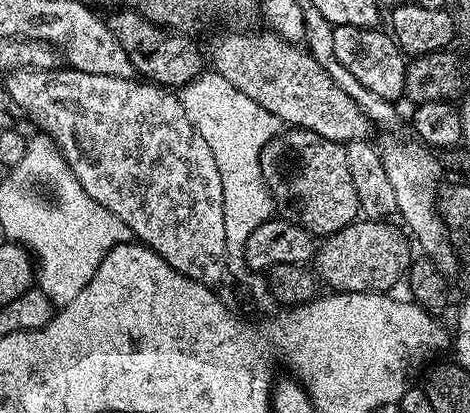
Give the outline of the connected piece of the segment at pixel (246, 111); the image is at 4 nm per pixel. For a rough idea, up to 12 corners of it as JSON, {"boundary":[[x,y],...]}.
{"boundary":[[227,77],[180,88],[223,181],[227,271],[275,215],[261,154],[282,130]]}

